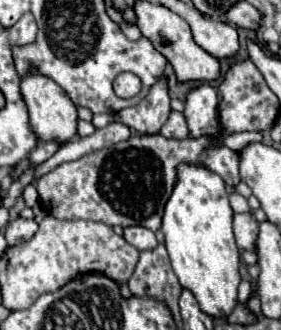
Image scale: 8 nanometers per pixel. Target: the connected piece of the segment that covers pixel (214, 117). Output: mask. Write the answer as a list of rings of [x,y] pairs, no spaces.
[[[200,84],[188,90],[184,116],[192,136],[218,134],[218,92],[210,84]]]

